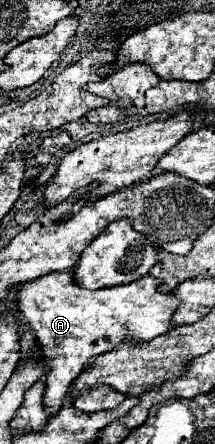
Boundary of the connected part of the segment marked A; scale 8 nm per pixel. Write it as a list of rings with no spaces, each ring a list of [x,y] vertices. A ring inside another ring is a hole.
[[[75,268],[63,272],[49,272],[41,278],[17,286],[17,306],[43,348],[43,358],[49,364],[45,414],[57,414],[65,402],[69,382],[89,364],[97,354],[113,350],[123,340],[147,342],[165,334],[171,328],[171,314],[179,302],[171,294],[157,290],[157,280],[143,276],[137,282],[123,286],[87,290],[75,282]]]

